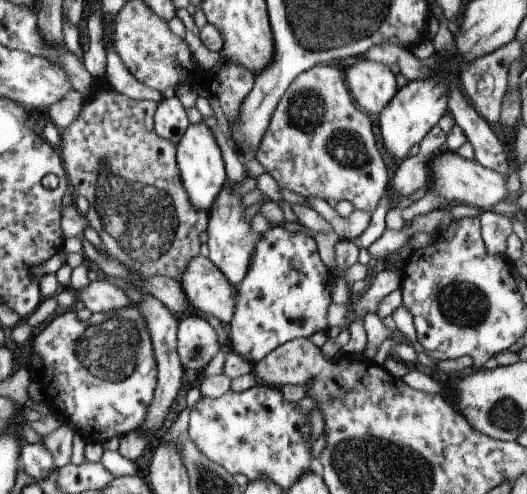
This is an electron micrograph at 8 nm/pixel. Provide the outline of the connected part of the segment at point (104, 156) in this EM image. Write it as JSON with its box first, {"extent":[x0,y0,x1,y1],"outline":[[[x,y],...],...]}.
{"extent":[58,83,207,282],"outline":[[[107,83],[96,85],[77,118],[61,130],[58,152],[70,191],[87,200],[88,210],[83,216],[102,240],[107,255],[124,264],[140,282],[151,275],[177,281],[187,261],[200,254],[199,234],[206,230],[207,212],[196,209],[188,199],[176,165],[176,145],[153,130],[156,102],[127,98]]]}

